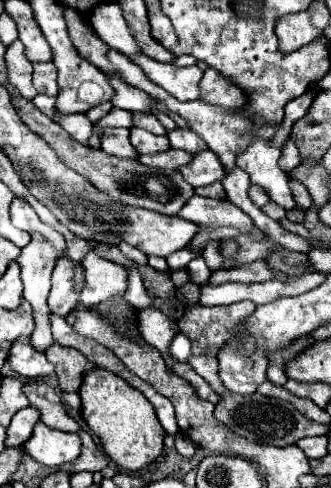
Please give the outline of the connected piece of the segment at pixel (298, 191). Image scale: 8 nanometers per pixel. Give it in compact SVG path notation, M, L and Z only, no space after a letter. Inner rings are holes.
M289 182L289 188L291 188L293 198L295 198L295 202L299 204L299 208L307 210L307 208L309 208L309 204L311 204L311 196L309 196L307 188L305 188L301 182Z

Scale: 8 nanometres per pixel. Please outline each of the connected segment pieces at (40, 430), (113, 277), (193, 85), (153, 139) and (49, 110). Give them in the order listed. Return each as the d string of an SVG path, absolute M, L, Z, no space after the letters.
M37 422L33 436L23 448L35 462L55 468L65 462L73 462L79 456L81 440L77 434L53 430L47 428L43 422Z
M89 252L81 262L85 266L85 288L79 294L81 304L95 306L127 290L127 268Z
M135 54L131 60L143 68L143 72L161 88L171 92L177 100L197 100L199 98L199 80L203 72L197 66L177 68L171 64L161 64L151 60L145 54Z
M131 128L131 144L139 154L159 154L171 148L165 136L155 136L143 128Z
M39 94L39 96L35 96L33 104L35 104L35 106L37 106L37 108L43 112L43 114L47 115L51 119L53 119L55 112L57 112L57 108L55 108L55 98L51 98L51 96L45 96L45 94Z

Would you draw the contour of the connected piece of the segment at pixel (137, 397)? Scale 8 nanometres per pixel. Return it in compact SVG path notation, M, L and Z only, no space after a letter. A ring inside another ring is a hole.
M95 368L87 372L87 378L83 380L83 386L79 390L81 402L83 402L83 420L87 422L89 430L101 440L101 446L105 454L123 470L137 472L151 462L155 462L163 454L163 440L165 430L157 420L157 414L149 400L129 386L123 378L103 370Z

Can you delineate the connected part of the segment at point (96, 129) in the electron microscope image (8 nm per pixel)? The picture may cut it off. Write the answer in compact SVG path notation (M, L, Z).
M113 108L107 116L103 116L101 120L97 120L97 122L93 124L93 132L91 132L91 138L89 138L89 146L91 146L91 148L97 148L97 146L99 146L101 130L111 128L111 126L125 126L125 128L129 128L129 126L131 126L131 112Z

